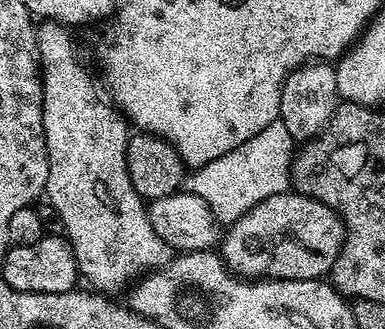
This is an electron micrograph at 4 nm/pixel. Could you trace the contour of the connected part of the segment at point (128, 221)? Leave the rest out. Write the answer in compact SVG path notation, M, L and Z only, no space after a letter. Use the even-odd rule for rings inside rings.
M43 20L36 32L42 74L42 123L48 151L44 197L64 221L64 236L74 252L79 274L85 280L87 277L95 290L114 295L110 293L125 290L135 279L167 265L172 250L156 235L143 198L132 187L128 175L126 152L131 126L108 100L95 70L82 62L70 34L73 32L48 20Z

